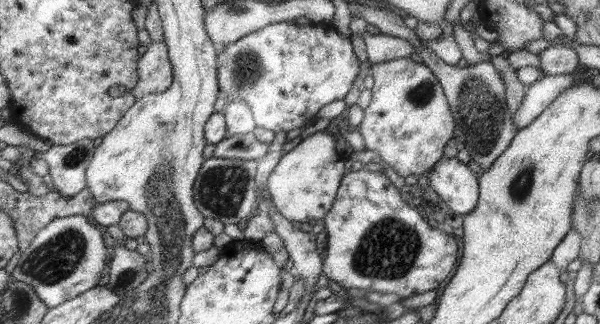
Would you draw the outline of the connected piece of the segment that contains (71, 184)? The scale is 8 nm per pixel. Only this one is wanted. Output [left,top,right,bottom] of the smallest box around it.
[45,139,97,198]

